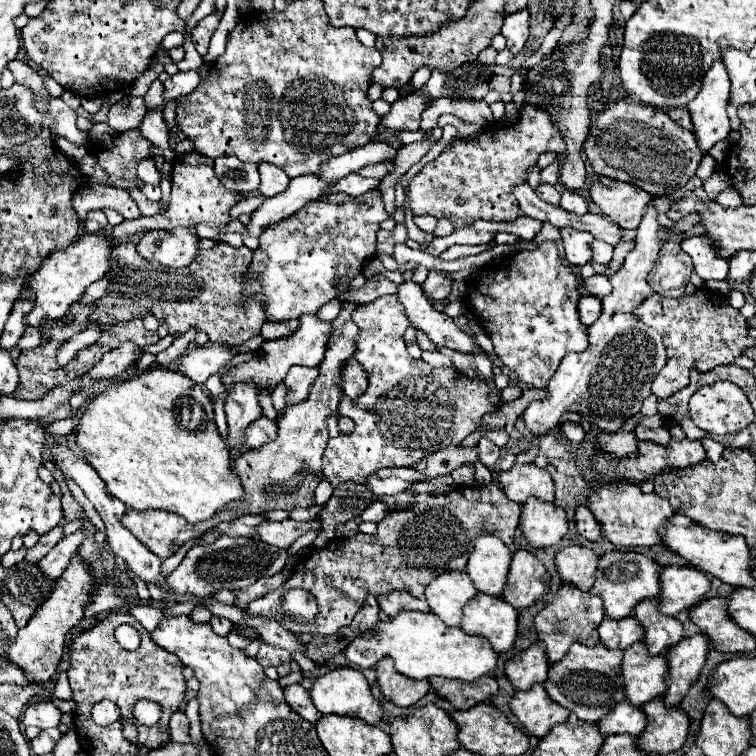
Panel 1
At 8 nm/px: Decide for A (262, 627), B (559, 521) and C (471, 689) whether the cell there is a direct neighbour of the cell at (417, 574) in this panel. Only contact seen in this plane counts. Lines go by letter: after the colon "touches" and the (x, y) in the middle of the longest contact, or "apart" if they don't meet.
A: touches (286, 628)
B: touches (519, 518)
C: apart

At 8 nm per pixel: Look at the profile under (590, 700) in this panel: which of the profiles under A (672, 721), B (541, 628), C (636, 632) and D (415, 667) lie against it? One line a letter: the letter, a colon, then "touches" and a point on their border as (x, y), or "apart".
A: apart
B: touches (570, 646)
C: touches (610, 648)
D: apart

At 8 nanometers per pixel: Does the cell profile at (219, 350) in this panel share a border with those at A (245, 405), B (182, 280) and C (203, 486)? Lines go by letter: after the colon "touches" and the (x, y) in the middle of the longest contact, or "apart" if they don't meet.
A: apart
B: touches (220, 343)
C: touches (186, 376)

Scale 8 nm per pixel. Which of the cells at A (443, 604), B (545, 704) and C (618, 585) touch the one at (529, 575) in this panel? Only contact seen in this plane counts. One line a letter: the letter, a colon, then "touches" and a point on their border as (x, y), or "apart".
A: apart
B: apart
C: apart

